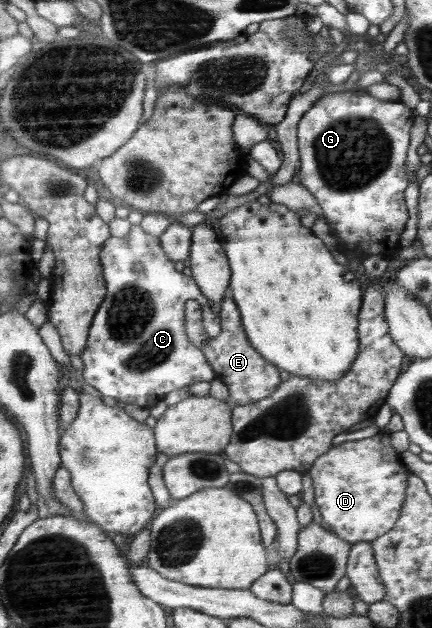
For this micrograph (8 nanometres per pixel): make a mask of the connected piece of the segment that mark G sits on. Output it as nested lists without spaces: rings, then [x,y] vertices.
[[[353,90],[342,93],[332,93],[320,98],[310,107],[297,126],[297,147],[299,150],[298,176],[300,184],[316,198],[318,206],[323,210],[324,216],[328,219],[330,228],[340,240],[346,244],[348,252],[356,258],[364,259],[373,254],[382,254],[391,258],[400,247],[400,242],[404,242],[404,230],[408,230],[408,222],[412,222],[412,206],[408,206],[408,186],[412,186],[412,176],[407,174],[408,154],[412,154],[412,130],[416,130],[416,110],[408,106],[408,102],[401,100],[384,101],[374,98],[370,93],[363,90]]]

